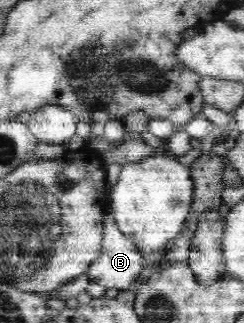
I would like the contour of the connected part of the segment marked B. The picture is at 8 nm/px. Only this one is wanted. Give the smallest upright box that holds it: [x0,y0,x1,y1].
[88,213,145,291]

